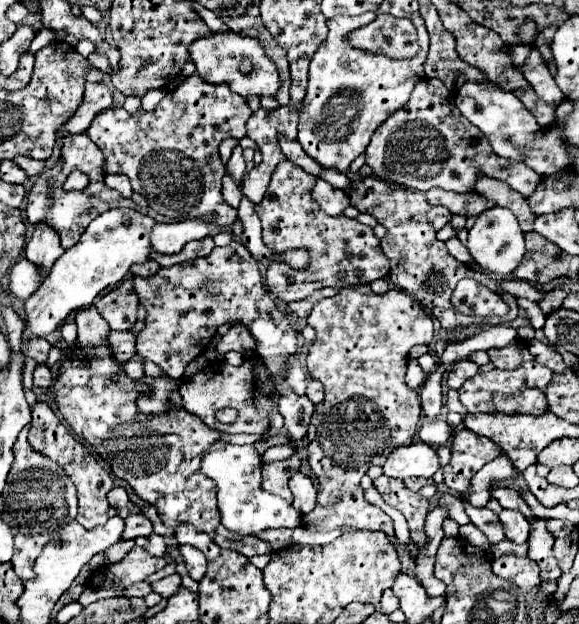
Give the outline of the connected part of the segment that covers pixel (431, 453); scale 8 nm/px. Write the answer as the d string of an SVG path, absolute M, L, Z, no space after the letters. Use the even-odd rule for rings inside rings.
M425 442L395 448L383 466L383 472L391 478L431 478L439 470L439 458L435 450Z

